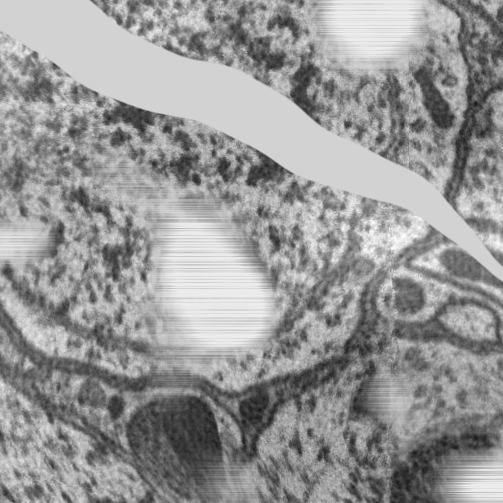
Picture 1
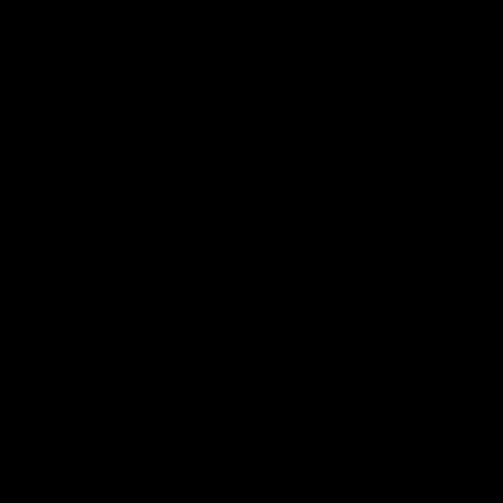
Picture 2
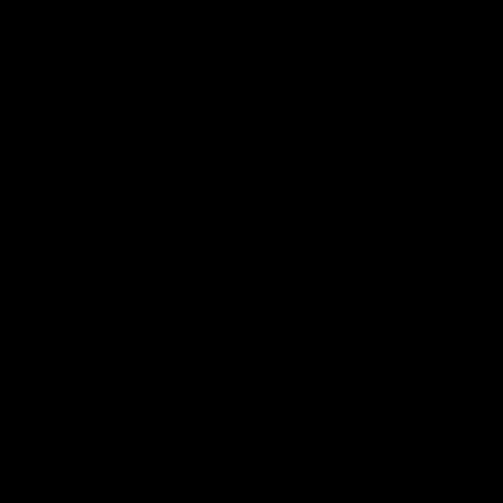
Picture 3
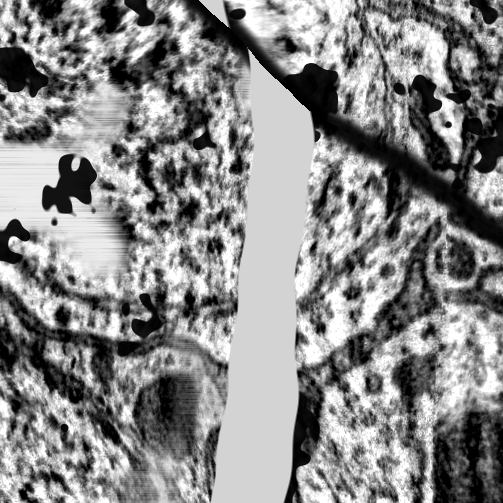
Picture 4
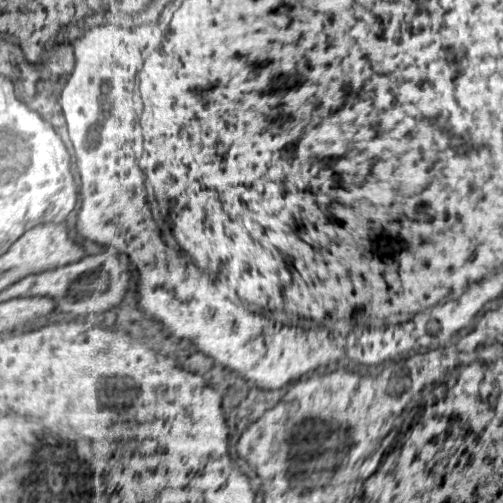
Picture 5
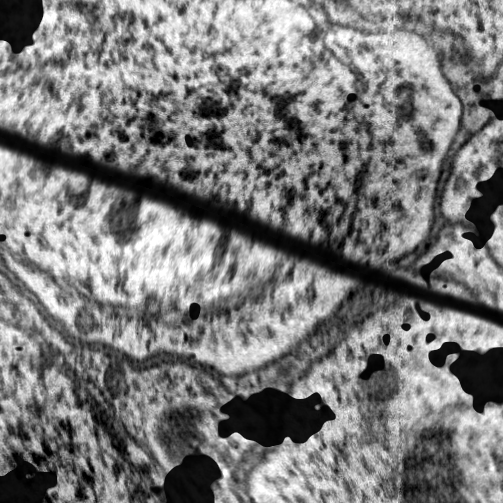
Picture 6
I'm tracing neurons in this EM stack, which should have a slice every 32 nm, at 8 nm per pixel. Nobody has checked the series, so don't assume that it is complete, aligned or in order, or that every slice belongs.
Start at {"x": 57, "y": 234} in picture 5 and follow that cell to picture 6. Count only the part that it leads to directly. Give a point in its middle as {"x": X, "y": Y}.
{"x": 459, "y": 252}

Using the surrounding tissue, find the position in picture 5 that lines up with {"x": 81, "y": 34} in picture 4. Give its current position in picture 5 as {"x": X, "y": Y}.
{"x": 399, "y": 36}

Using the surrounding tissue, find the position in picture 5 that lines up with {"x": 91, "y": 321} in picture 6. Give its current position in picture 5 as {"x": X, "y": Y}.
{"x": 425, "y": 326}

